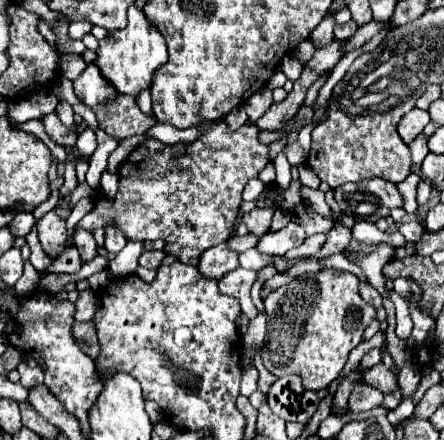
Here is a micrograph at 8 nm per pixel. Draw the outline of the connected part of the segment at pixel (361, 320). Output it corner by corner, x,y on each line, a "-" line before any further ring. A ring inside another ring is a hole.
324,269
316,275
300,275
292,279
288,285
282,285
276,291
272,291
266,297
264,307
268,315
264,347
262,347
264,367
274,377
284,377
292,373
300,375
304,389
310,391
326,389
340,375
340,371
348,361
348,353
362,341
364,329
376,317
374,307
368,305
358,293
358,277
336,269

